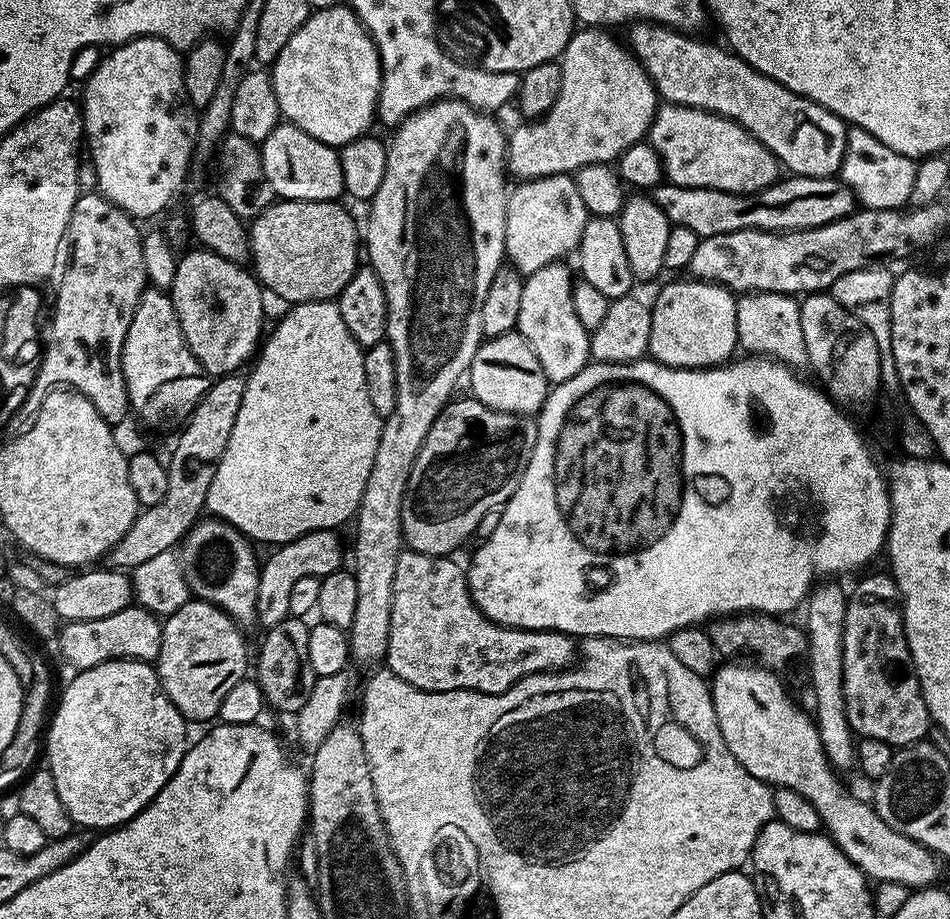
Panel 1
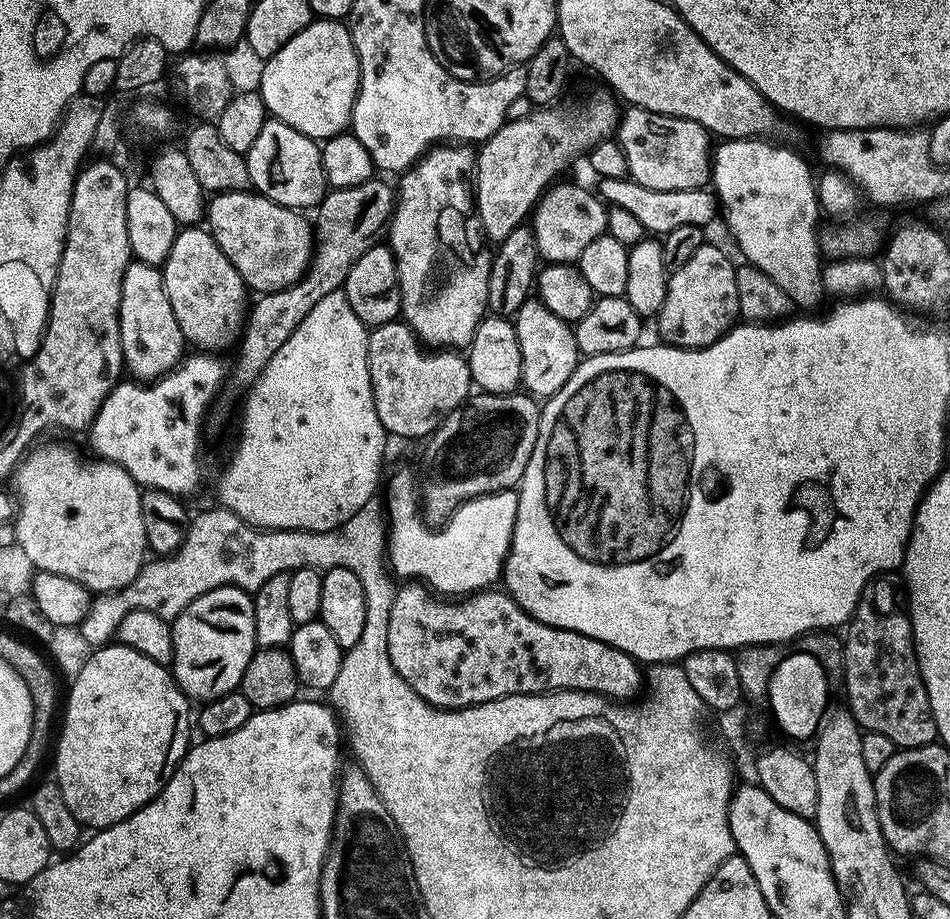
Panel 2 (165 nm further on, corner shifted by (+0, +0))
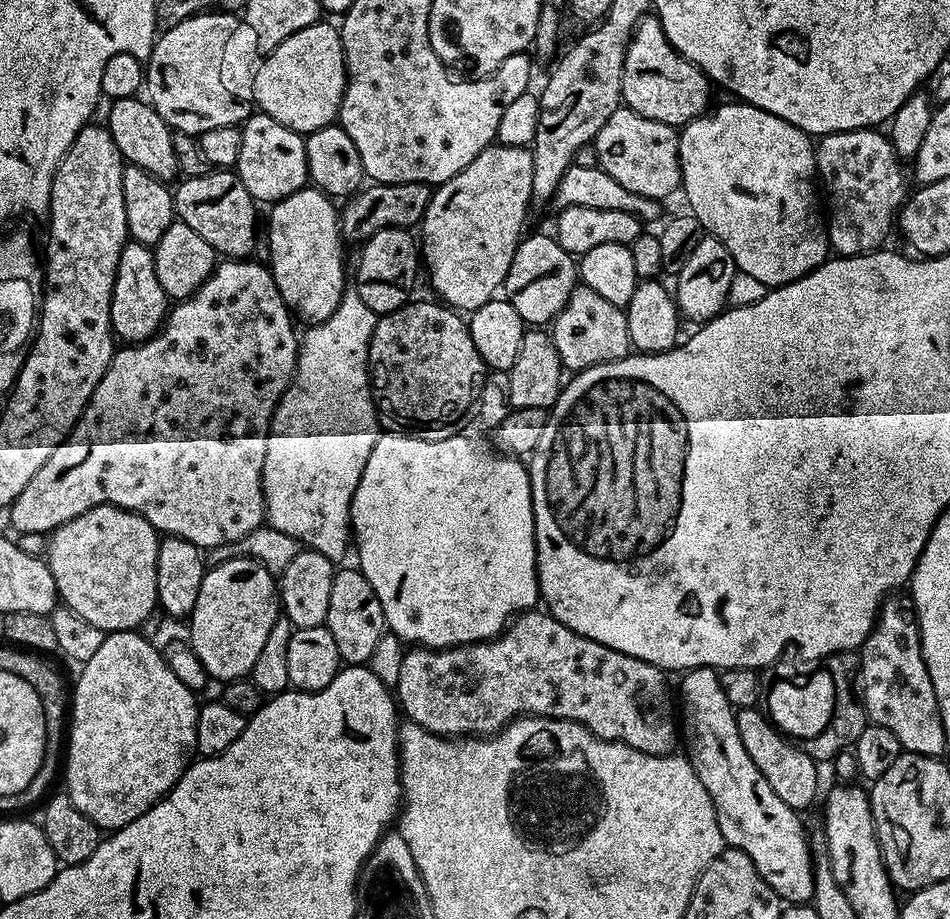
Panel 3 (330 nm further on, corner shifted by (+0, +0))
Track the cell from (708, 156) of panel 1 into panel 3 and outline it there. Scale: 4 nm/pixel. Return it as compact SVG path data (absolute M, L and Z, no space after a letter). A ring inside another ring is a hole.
M621 106L602 126L595 138L599 168L606 170L626 190L642 194L646 198L663 201L672 191L681 187L680 137L677 129L666 122L654 122L654 118L642 118L634 109Z

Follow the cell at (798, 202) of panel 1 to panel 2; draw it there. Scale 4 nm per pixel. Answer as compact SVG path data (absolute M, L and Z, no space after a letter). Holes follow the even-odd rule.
M606 178L600 180L598 186L598 195L605 205L627 210L632 217L638 218L638 222L642 222L645 233L660 238L667 236L670 230L678 230L678 226L707 229L708 223L718 216L718 201L707 187L694 190L650 190L650 186L642 186L631 178Z

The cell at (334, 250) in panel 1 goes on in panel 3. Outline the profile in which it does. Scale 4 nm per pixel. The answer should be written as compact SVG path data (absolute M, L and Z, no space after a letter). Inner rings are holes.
M209 170L201 176L181 179L175 185L174 199L179 223L190 226L194 234L206 238L206 242L210 242L210 246L221 257L248 258L253 255L257 205L235 171Z

